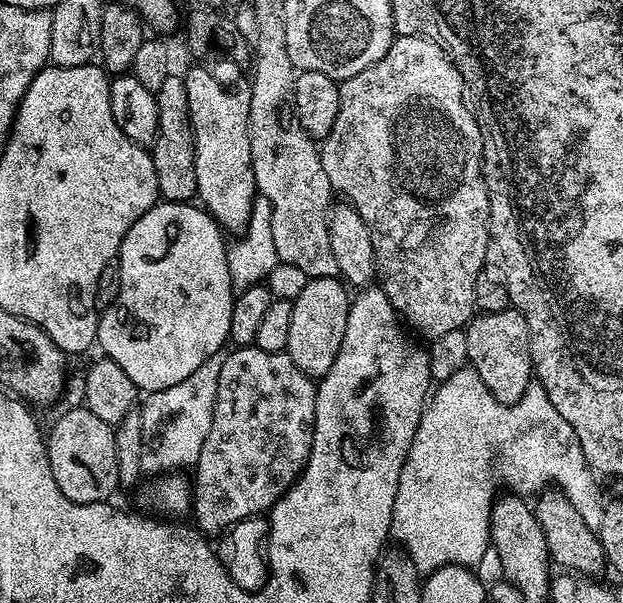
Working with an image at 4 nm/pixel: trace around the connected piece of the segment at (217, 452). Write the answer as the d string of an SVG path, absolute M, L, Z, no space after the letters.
M239 346L223 358L221 378L209 438L201 446L199 461L193 465L193 517L200 532L215 538L232 524L250 516L270 513L273 505L291 489L307 465L315 429L316 381L306 376L286 352L270 352L254 346Z

